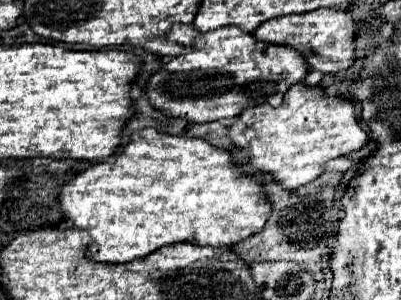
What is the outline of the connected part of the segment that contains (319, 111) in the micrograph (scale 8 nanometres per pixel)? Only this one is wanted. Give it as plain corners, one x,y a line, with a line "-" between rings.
295,83
283,97
281,107
273,109
269,103
261,103
257,107
247,107
231,125
229,129
231,139
235,145
243,149
243,153
249,155
249,165
255,171
265,171
275,177
275,181
283,187
297,189
301,185
307,185
315,181
319,175
323,175
323,167
327,161
357,153
369,143
369,135
361,125
361,119
355,111
355,105
351,99
341,95
325,95
321,87
309,87
307,83

